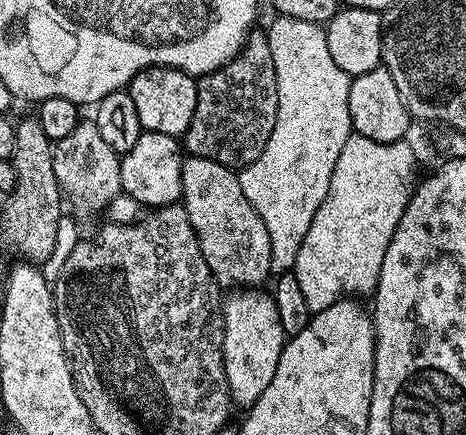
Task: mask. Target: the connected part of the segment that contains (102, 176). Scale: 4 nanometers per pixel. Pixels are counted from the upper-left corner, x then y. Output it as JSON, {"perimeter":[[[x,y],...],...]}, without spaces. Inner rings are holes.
{"perimeter":[[[79,120],[69,136],[54,143],[54,171],[63,195],[90,210],[101,211],[121,191],[121,163],[121,157],[100,136],[100,128],[92,120]]]}

